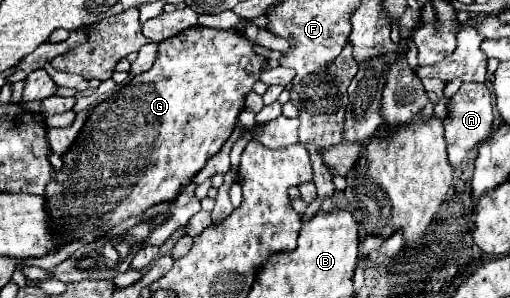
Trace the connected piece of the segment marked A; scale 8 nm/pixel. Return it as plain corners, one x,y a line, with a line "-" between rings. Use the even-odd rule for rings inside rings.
464,82
462,88
450,98
450,122
446,124
446,142
448,142
448,160
452,166
462,164
470,150
482,144
492,134
494,112
490,108
490,90
480,82

